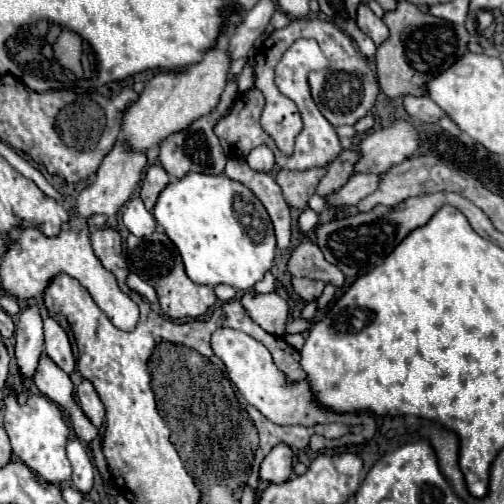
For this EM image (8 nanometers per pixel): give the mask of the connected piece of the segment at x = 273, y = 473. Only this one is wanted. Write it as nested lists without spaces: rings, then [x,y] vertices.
[[[284,443],[276,445],[260,465],[260,479],[268,483],[284,483],[292,473],[292,449]]]

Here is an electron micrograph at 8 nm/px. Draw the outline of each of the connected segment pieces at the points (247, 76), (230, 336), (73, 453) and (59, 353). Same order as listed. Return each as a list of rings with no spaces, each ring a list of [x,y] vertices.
[[[248,59],[248,65],[240,73],[240,91],[248,91],[254,87],[254,59]]]
[[[220,327],[218,331],[214,331],[212,335],[212,349],[216,353],[216,357],[222,359],[222,363],[226,365],[226,373],[228,379],[238,387],[238,391],[242,393],[242,397],[254,405],[266,419],[270,419],[276,425],[302,425],[302,427],[312,427],[312,425],[328,425],[328,423],[346,423],[348,427],[356,427],[362,425],[362,433],[346,433],[340,439],[326,439],[320,435],[312,435],[310,437],[310,449],[312,451],[322,451],[322,449],[334,449],[340,445],[358,445],[368,441],[374,431],[376,431],[376,423],[372,419],[370,413],[332,413],[322,409],[318,403],[314,403],[310,387],[306,381],[300,383],[286,383],[284,373],[278,371],[278,367],[272,361],[270,351],[256,339],[252,339],[250,335],[236,331],[236,329],[228,329],[228,327]]]
[[[70,439],[70,443],[66,445],[66,453],[72,463],[74,487],[82,493],[88,493],[94,485],[94,463],[88,457],[88,451],[84,449],[84,445],[78,439]]]
[[[44,317],[44,351],[46,355],[68,375],[74,371],[76,361],[72,355],[72,347],[70,347],[70,339],[66,335],[66,331],[58,325],[58,321],[54,321],[52,317]]]

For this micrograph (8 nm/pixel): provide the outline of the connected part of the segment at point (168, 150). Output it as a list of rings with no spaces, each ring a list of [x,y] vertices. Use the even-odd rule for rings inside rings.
[[[238,75],[228,81],[218,107],[210,115],[206,115],[202,119],[196,119],[190,127],[178,131],[178,135],[170,135],[170,139],[164,139],[160,143],[158,159],[160,159],[160,165],[166,169],[168,175],[172,175],[172,177],[184,177],[188,171],[198,171],[198,173],[206,173],[206,175],[218,175],[218,173],[224,171],[226,155],[224,155],[224,151],[220,147],[218,137],[214,135],[212,127],[216,125],[216,121],[220,117],[224,117],[228,113],[228,109],[232,107],[232,101],[236,97],[236,93],[238,93]]]

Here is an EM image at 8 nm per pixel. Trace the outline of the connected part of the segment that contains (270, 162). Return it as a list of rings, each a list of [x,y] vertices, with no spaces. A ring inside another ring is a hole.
[[[262,145],[262,147],[256,147],[254,151],[250,151],[250,155],[246,157],[246,161],[248,161],[248,165],[252,167],[252,169],[256,169],[256,171],[272,171],[274,169],[274,153],[270,151],[270,147],[266,147],[266,145]]]

